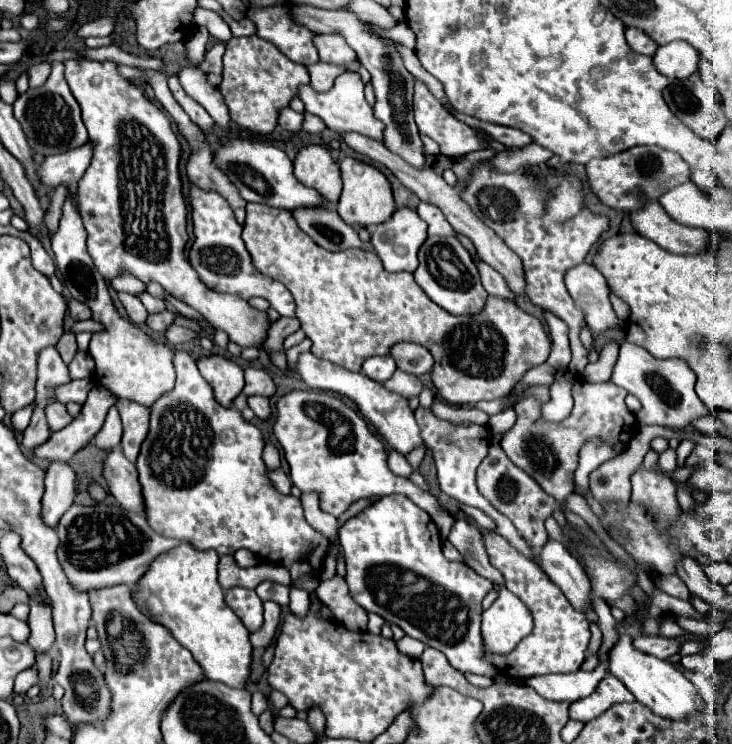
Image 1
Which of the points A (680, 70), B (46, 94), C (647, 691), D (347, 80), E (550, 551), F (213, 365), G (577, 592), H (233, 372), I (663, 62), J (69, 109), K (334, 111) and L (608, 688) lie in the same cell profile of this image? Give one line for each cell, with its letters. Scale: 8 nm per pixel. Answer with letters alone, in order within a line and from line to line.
A I
B J
C
D K
E G
F H
L

